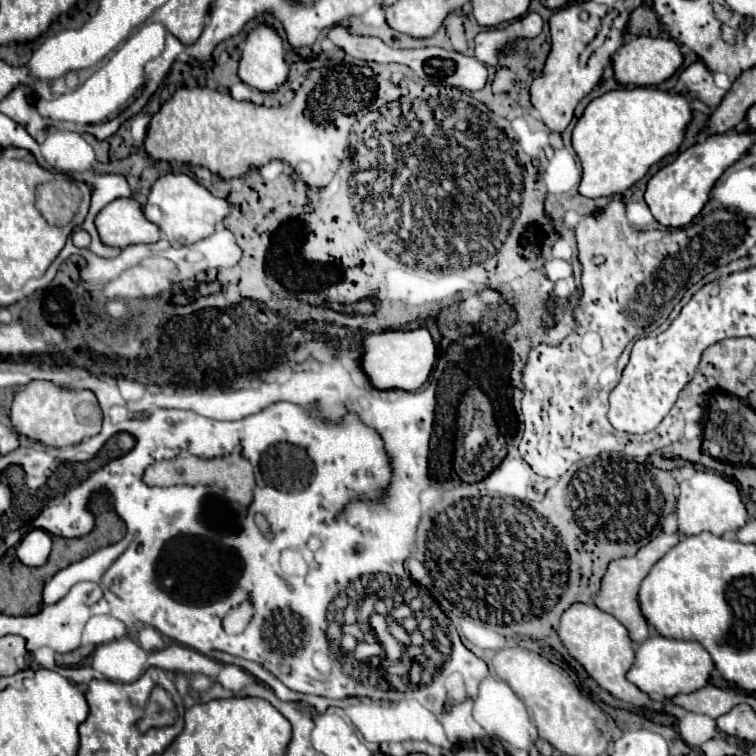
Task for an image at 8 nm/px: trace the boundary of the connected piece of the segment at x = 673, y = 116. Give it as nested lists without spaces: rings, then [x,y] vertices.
[[[624,87],[592,99],[572,131],[572,145],[584,169],[580,193],[596,199],[626,191],[654,163],[678,151],[690,121],[692,109],[684,95],[654,87]]]

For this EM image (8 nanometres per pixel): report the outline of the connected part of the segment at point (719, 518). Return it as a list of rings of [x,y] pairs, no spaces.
[[[698,469],[690,479],[680,483],[680,495],[678,495],[678,529],[684,535],[698,535],[702,531],[708,531],[712,535],[723,535],[724,539],[736,539],[736,531],[746,523],[748,511],[740,499],[740,491],[734,481],[728,477],[710,471],[710,469]]]

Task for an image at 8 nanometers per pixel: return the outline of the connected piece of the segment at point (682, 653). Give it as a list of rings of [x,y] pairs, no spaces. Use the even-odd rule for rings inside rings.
[[[652,635],[638,645],[636,661],[626,673],[626,679],[648,695],[676,697],[680,693],[692,693],[708,685],[712,671],[714,661],[698,641],[678,641],[664,635]]]

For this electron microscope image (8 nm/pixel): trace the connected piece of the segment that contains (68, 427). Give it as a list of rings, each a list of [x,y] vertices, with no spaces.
[[[30,381],[14,397],[10,421],[20,435],[36,439],[44,445],[68,447],[100,433],[102,409],[98,405],[94,391],[90,389],[68,389],[52,381]]]

